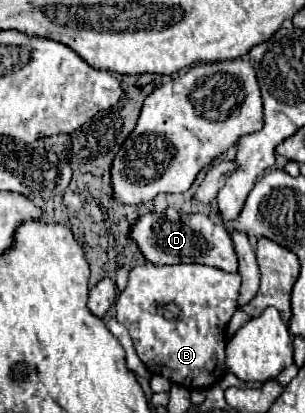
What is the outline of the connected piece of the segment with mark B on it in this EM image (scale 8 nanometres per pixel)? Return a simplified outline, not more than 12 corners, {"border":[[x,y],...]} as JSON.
{"border":[[130,271],[114,317],[186,389],[226,373],[238,273]]}

